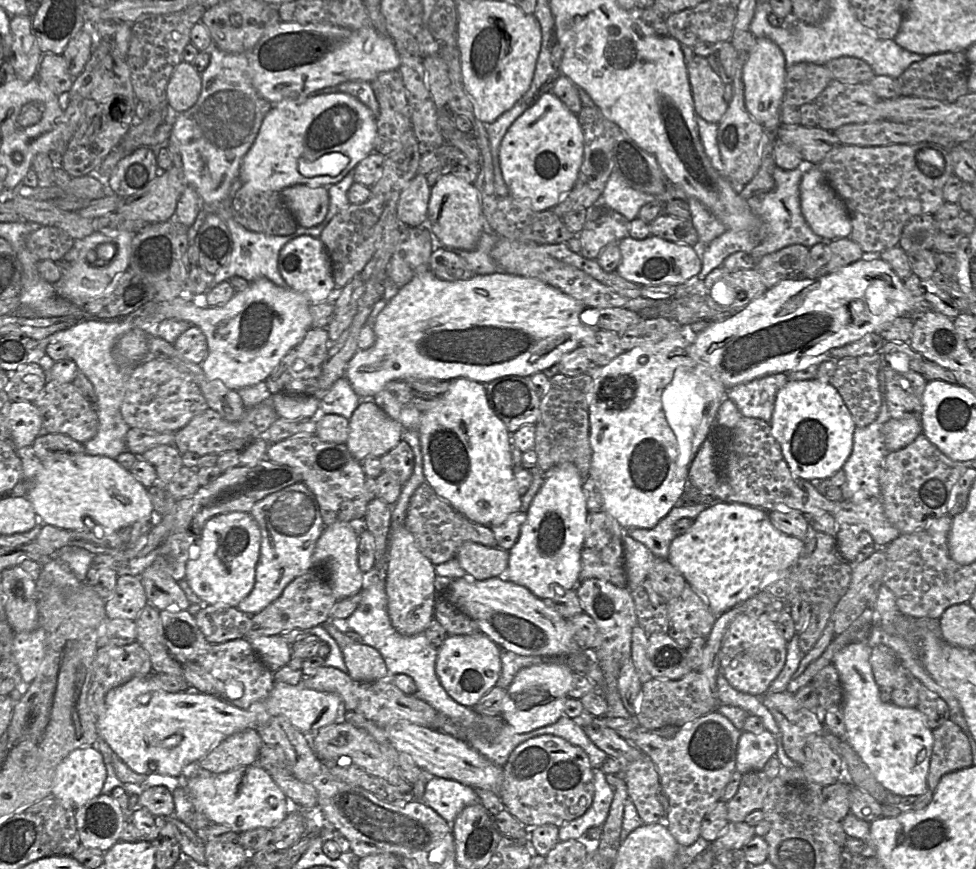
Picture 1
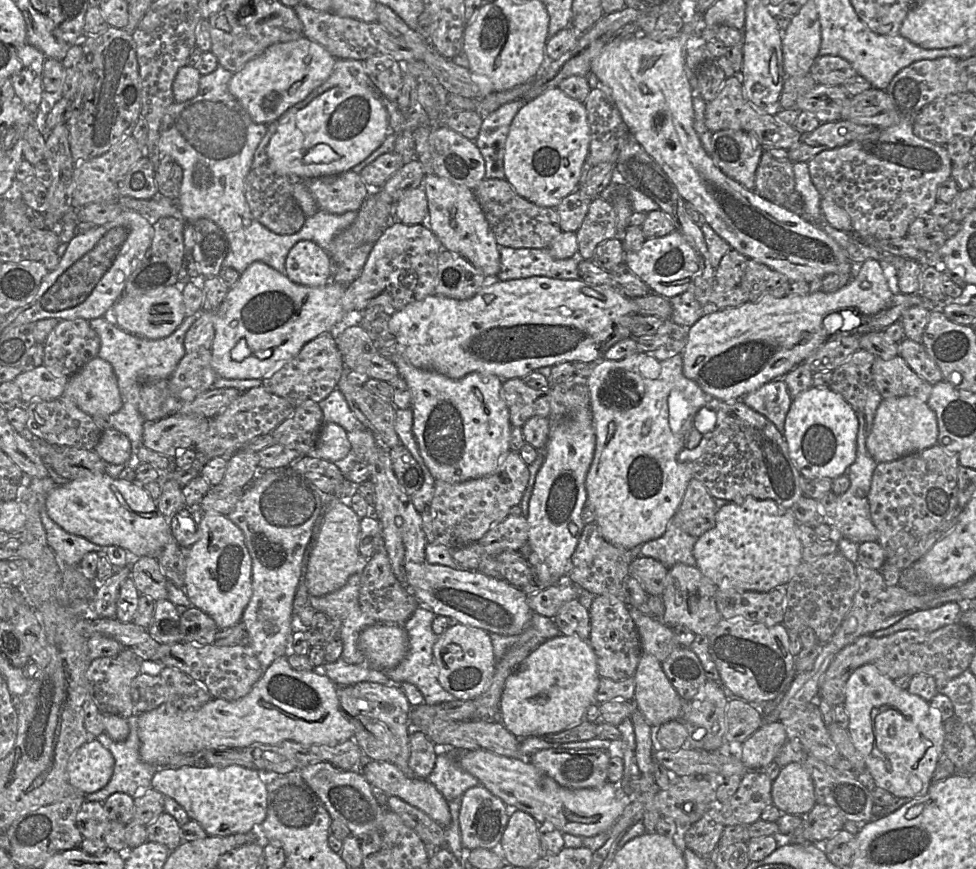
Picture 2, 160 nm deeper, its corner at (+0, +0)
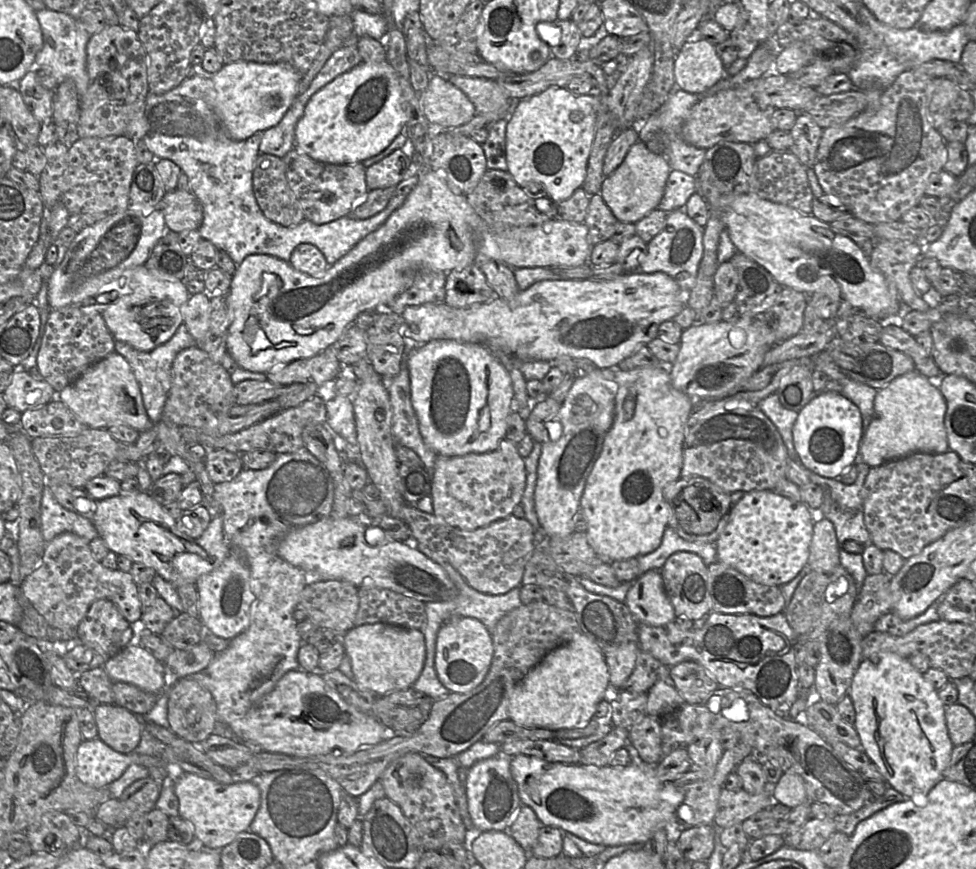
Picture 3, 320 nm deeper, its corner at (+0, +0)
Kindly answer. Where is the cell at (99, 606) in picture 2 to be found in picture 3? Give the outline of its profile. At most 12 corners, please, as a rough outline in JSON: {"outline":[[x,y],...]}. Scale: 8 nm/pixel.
{"outline":[[111,601],[91,604],[77,627],[80,644],[106,658],[135,642]]}

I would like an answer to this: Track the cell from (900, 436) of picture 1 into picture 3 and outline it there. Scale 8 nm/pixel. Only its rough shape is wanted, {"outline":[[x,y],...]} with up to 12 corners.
{"outline":[[917,371],[877,391],[860,457],[947,452],[945,398]]}

